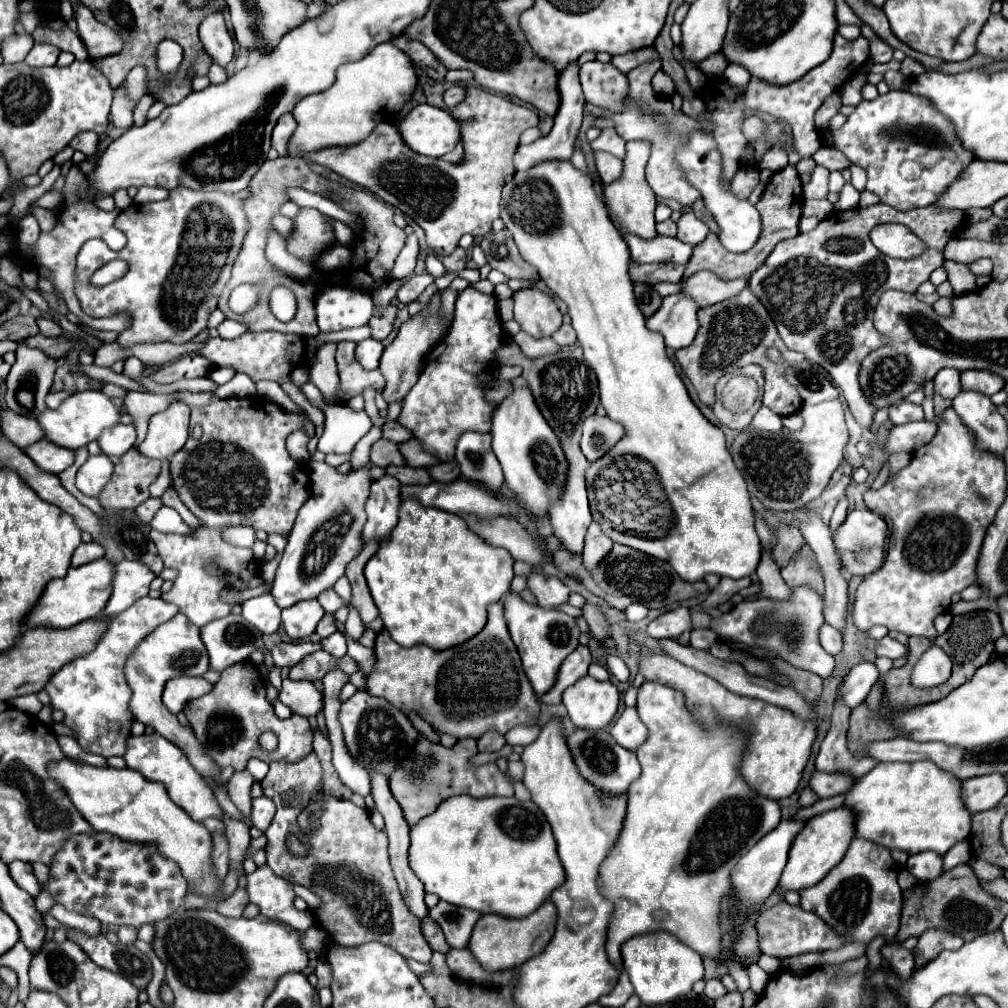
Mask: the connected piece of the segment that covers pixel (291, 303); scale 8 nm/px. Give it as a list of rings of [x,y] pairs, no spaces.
[[[278,285],[272,289],[270,293],[270,311],[274,313],[274,317],[282,323],[290,321],[296,315],[296,297],[290,289]]]

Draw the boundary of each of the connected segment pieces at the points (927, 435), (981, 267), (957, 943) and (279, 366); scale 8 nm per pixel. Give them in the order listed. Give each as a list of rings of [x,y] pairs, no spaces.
[[[918,421],[918,423],[906,423],[906,425],[896,425],[890,431],[890,437],[884,445],[888,453],[914,453],[918,447],[924,447],[926,443],[932,441],[936,435],[936,423],[932,421]]]
[[[982,258],[969,264],[968,267],[975,276],[991,276],[993,265],[990,259]]]
[[[928,929],[920,939],[914,949],[914,959],[916,959],[916,969],[924,967],[924,963],[932,961],[940,951],[944,949],[960,949],[964,941],[960,937],[954,937],[952,933],[944,933],[942,929]]]
[[[248,331],[246,335],[240,335],[236,339],[208,339],[206,343],[198,343],[196,351],[204,357],[208,357],[216,367],[230,365],[238,373],[250,375],[252,381],[278,381],[280,377],[288,375],[294,367],[298,367],[304,361],[304,345],[300,335],[288,335],[288,333],[278,333],[278,331],[258,331],[252,333]]]

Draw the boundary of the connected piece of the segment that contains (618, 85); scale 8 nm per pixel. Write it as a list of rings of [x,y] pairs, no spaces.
[[[600,61],[584,63],[580,69],[580,81],[588,103],[612,111],[624,109],[628,79],[612,63],[600,63]]]

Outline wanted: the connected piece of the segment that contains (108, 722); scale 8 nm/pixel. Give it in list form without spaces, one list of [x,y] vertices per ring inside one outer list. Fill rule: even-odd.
[[[142,597],[126,611],[118,613],[108,631],[98,641],[96,649],[84,657],[74,659],[64,665],[46,685],[46,693],[52,699],[52,707],[64,711],[64,723],[76,733],[76,741],[84,751],[96,753],[102,757],[122,755],[124,743],[130,735],[130,725],[134,721],[128,701],[132,697],[132,689],[124,677],[124,661],[132,649],[158,625],[170,621],[178,613],[174,603],[166,603],[164,599]]]

